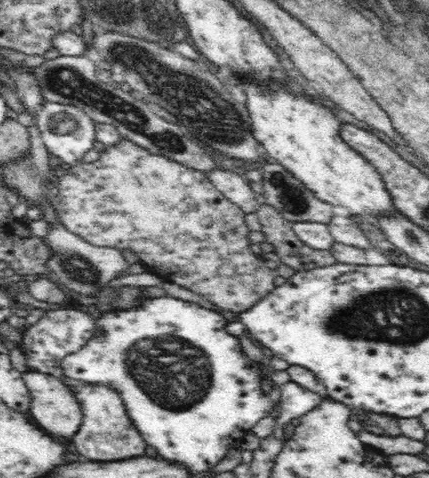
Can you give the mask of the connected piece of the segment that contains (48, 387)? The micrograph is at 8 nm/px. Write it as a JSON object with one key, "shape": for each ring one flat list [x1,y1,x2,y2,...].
{"shape":[[29,369,27,373,21,373,21,375,31,397,31,417,41,425,41,429,47,429,47,433,53,433,55,437,65,437,71,441,83,423,83,409,73,397,73,393,65,387,61,379,51,377,47,373,35,373]]}

